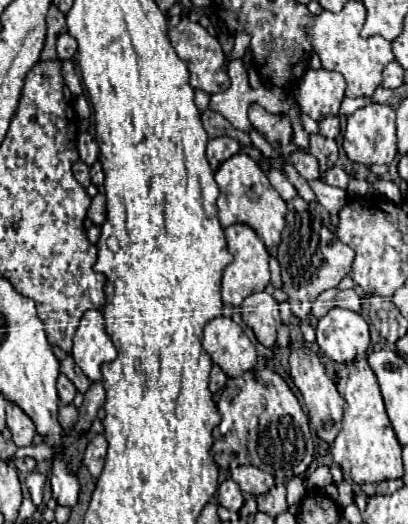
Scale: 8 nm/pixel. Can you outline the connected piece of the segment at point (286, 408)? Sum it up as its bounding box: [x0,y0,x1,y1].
[210,370,314,480]

